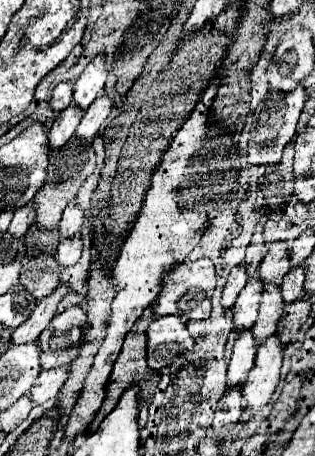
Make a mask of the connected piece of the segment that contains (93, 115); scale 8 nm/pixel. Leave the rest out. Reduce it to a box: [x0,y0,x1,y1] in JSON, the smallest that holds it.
[76,94,112,140]

